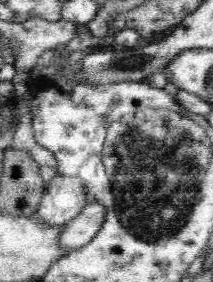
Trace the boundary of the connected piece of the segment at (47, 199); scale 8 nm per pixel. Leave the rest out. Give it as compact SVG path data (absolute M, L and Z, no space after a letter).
M55 177L49 184L35 218L49 228L66 226L83 211L85 190L79 179Z

